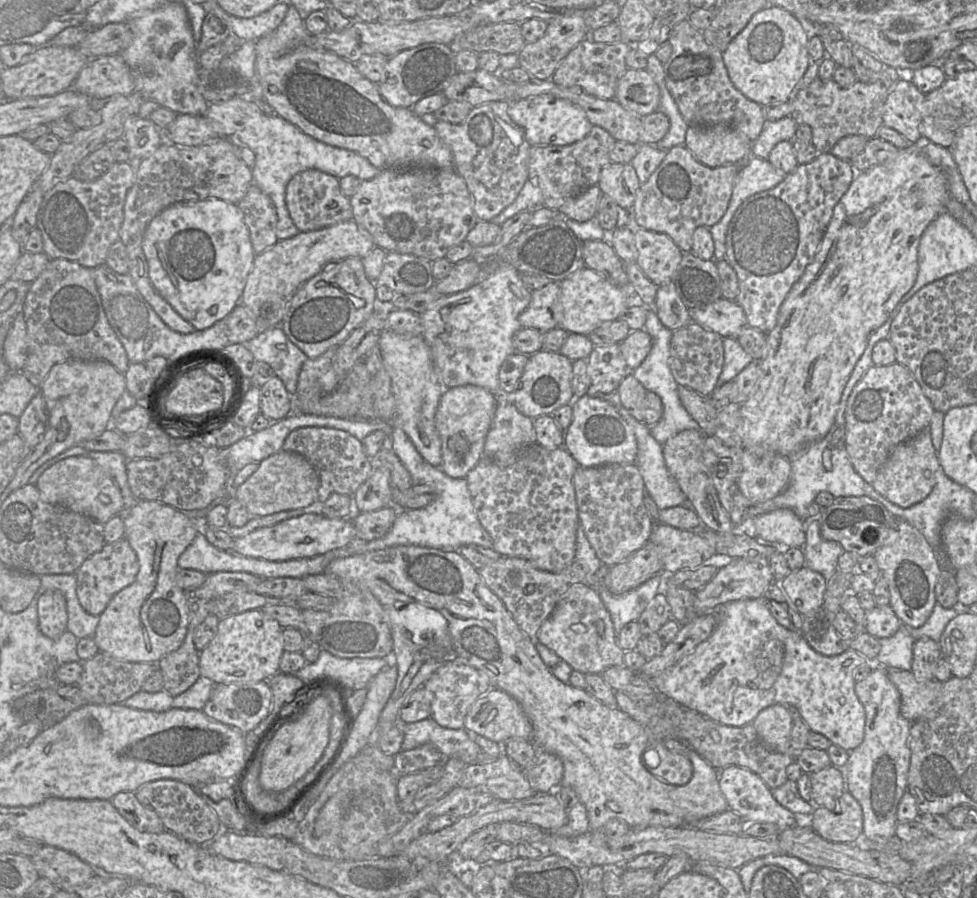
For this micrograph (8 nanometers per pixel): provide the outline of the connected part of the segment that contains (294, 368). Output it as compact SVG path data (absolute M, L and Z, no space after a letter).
M280 326L257 334L245 346L255 361L267 363L272 368L274 376L283 382L290 395L295 393L299 372L308 358L288 340Z

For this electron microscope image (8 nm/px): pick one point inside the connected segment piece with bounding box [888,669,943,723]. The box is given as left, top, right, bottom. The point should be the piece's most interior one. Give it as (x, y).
(918, 698)

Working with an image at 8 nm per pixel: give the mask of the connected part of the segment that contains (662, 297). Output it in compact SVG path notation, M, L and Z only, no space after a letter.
M672 282L658 286L653 309L661 323L671 331L680 329L692 321L689 310Z

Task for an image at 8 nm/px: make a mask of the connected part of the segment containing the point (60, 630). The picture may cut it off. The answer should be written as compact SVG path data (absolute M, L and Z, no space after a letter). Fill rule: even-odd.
M59 590L46 591L38 601L38 625L42 634L57 640L67 629L65 596Z

